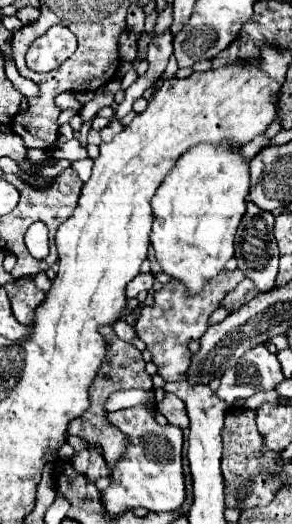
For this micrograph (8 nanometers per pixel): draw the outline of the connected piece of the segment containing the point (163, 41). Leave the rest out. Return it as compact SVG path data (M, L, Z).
M165 30L163 34L155 36L149 46L147 46L147 62L149 62L149 70L145 74L141 74L127 90L125 90L125 98L123 102L119 104L117 108L117 120L121 120L123 116L127 116L131 112L131 106L137 98L141 98L141 94L147 90L147 88L155 88L167 62L169 62L169 56L173 54L173 36L169 30Z

